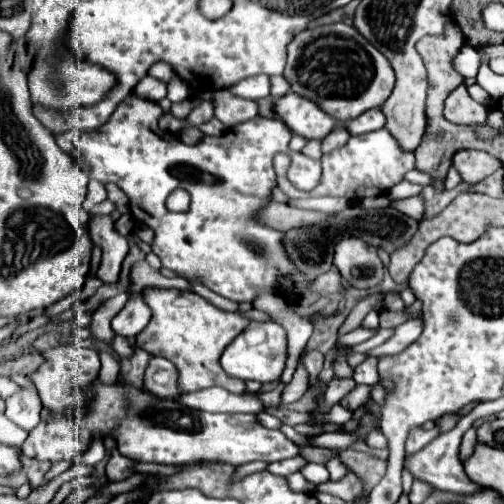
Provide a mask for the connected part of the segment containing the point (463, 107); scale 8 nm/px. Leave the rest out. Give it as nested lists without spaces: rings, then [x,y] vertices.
[[[461,84],[455,88],[455,92],[449,94],[447,98],[447,120],[455,122],[455,124],[469,124],[475,126],[477,136],[479,138],[491,138],[495,134],[495,130],[485,126],[485,118],[487,118],[487,108],[477,104],[469,92],[467,86]]]

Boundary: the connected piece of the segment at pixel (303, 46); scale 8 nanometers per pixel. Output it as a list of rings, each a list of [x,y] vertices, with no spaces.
[[[343,22],[307,28],[297,34],[287,46],[283,76],[295,94],[315,102],[339,122],[357,118],[371,108],[379,108],[389,98],[395,84],[389,60],[353,26]]]

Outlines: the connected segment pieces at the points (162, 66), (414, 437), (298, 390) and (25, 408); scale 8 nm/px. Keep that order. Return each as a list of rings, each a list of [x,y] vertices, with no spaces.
[[[157,62],[157,64],[153,64],[151,70],[149,70],[149,74],[155,76],[155,78],[159,78],[159,80],[163,80],[163,82],[169,82],[169,80],[175,76],[173,68],[171,68],[167,62]]]
[[[417,426],[417,428],[413,428],[411,432],[409,432],[409,436],[407,436],[407,442],[405,442],[405,454],[407,456],[411,456],[413,452],[419,452],[421,448],[425,448],[433,438],[437,438],[441,432],[439,432],[439,428],[435,426],[435,428],[431,428],[431,430],[425,430],[425,428],[421,428],[421,426]]]
[[[298,362],[291,382],[285,386],[285,390],[283,390],[283,394],[281,394],[281,400],[283,400],[285,404],[297,402],[297,400],[305,394],[307,389],[308,374],[303,364]]]
[[[23,388],[19,394],[15,394],[7,400],[5,416],[11,422],[15,422],[19,428],[33,430],[41,422],[39,412],[41,412],[41,400],[39,400],[37,392]]]

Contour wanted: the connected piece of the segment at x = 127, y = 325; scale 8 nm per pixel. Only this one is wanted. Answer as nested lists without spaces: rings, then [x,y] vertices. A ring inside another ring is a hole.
[[[135,294],[127,300],[125,308],[113,318],[111,326],[119,336],[137,336],[151,320],[151,308],[145,304],[141,294]]]

